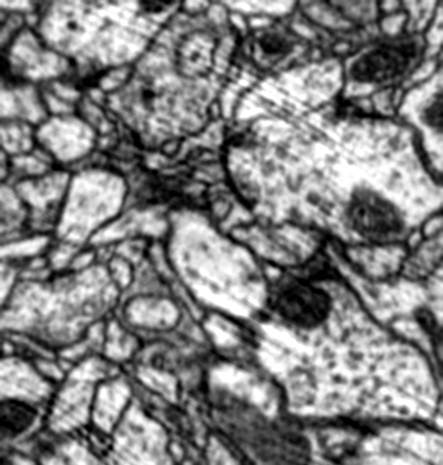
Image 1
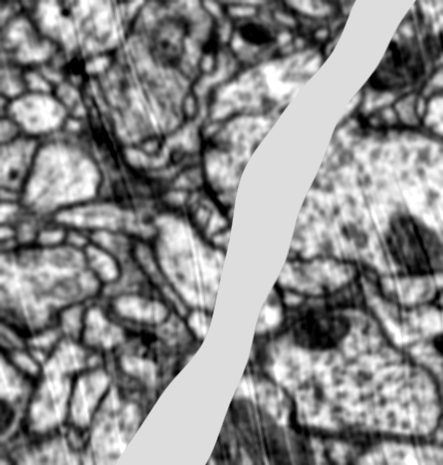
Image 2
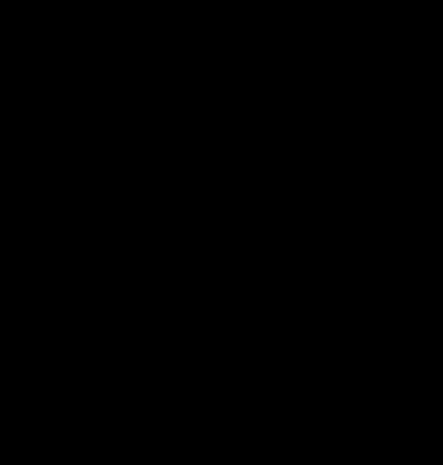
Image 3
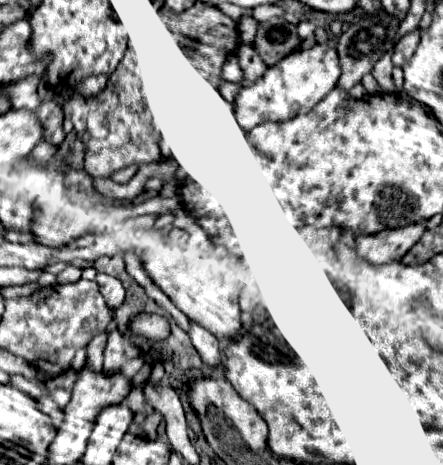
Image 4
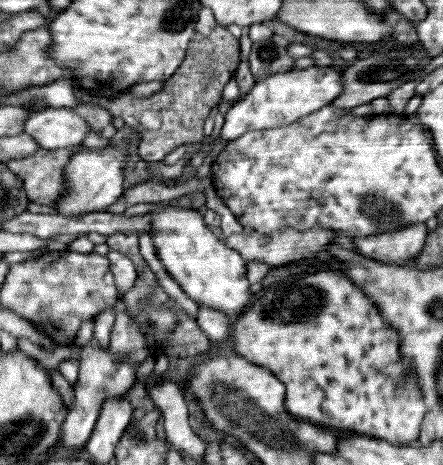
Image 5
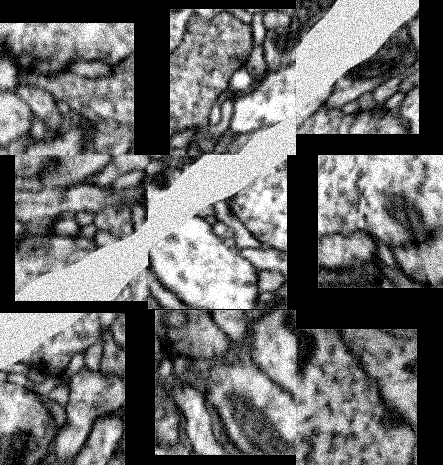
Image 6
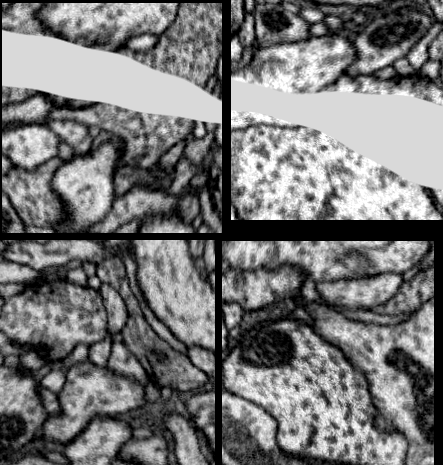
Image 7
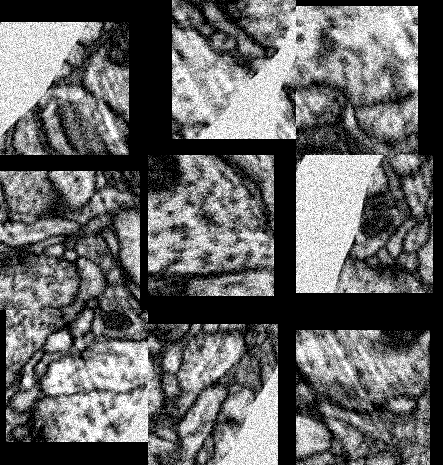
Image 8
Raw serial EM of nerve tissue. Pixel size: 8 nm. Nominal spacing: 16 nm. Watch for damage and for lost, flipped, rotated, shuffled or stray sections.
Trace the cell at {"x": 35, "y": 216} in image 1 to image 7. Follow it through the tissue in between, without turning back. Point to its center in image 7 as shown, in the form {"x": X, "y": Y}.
{"x": 34, "y": 200}

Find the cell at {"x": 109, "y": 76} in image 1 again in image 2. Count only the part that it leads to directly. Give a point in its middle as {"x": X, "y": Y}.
{"x": 95, "y": 66}

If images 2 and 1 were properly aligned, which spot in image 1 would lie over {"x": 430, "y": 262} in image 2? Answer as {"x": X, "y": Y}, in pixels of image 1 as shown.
{"x": 389, "y": 232}

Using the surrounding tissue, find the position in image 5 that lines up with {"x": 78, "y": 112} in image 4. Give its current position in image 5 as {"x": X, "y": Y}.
{"x": 129, "y": 110}

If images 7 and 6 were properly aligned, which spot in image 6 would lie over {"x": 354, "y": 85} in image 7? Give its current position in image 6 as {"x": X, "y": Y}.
{"x": 327, "y": 118}

